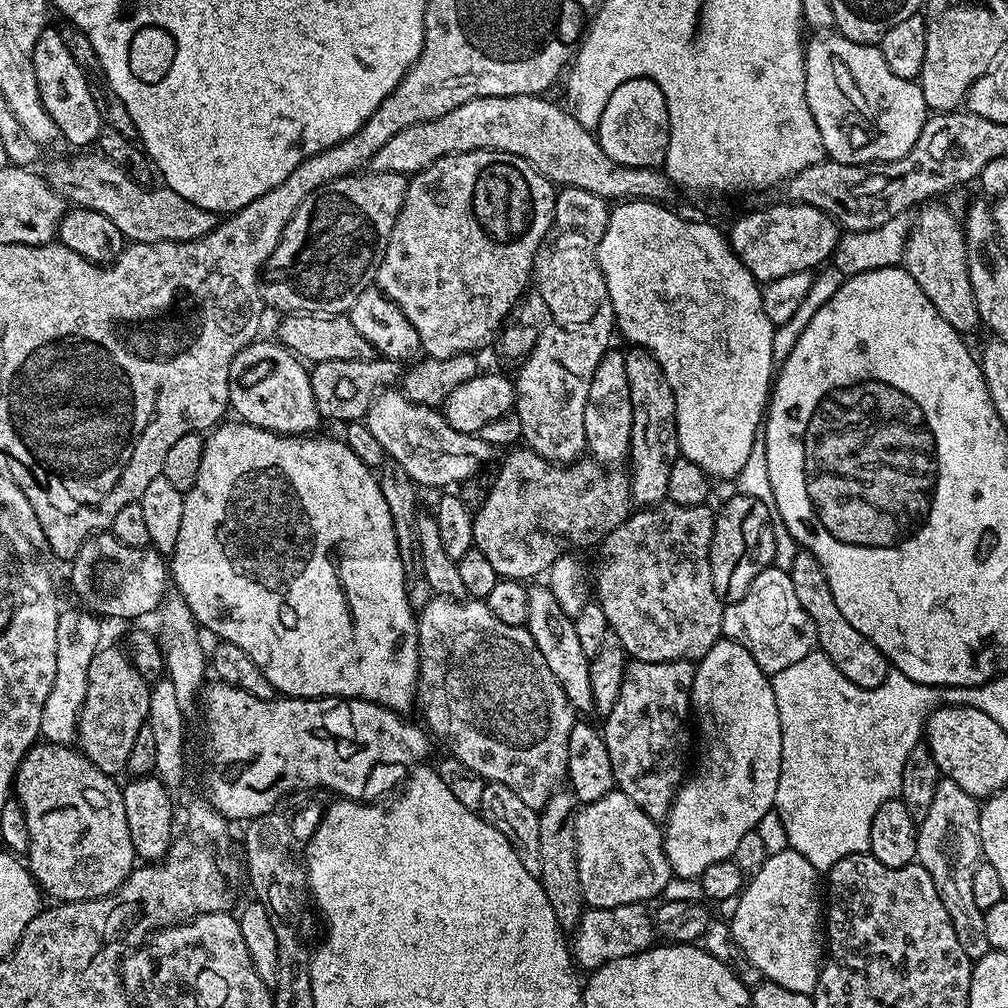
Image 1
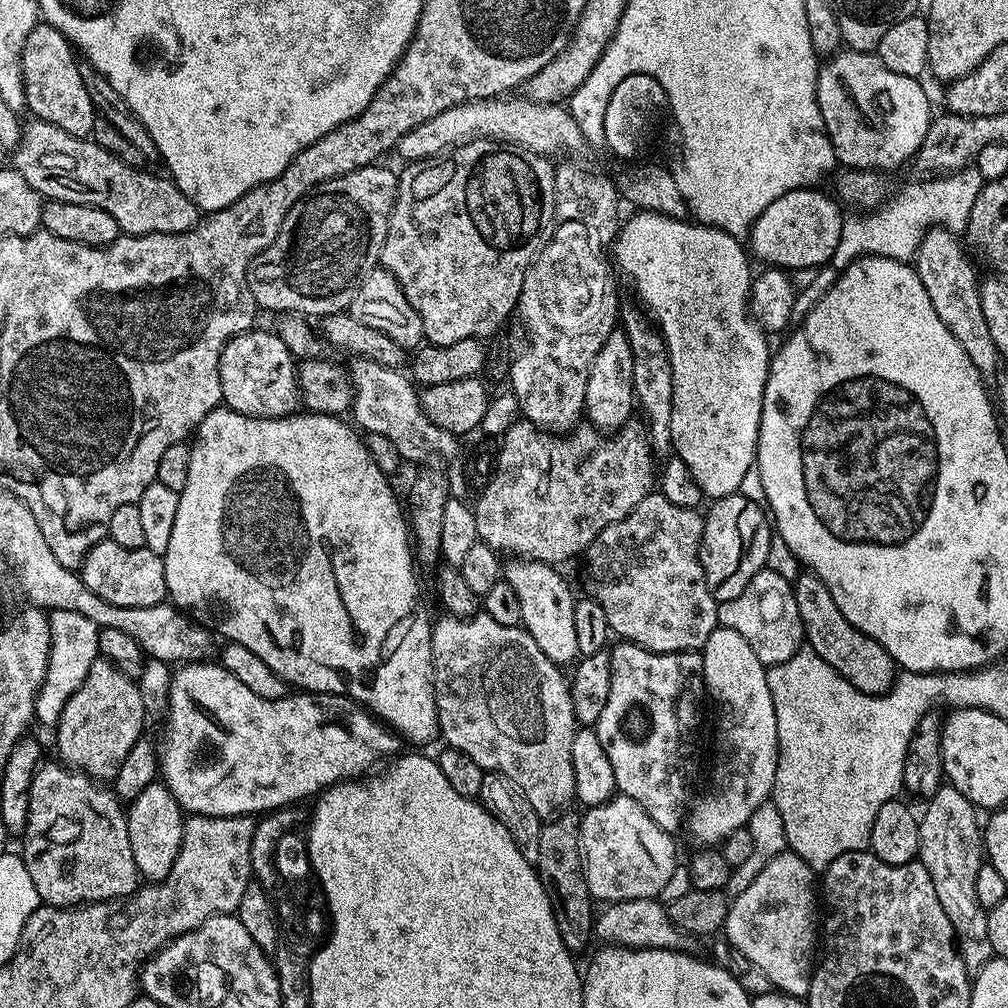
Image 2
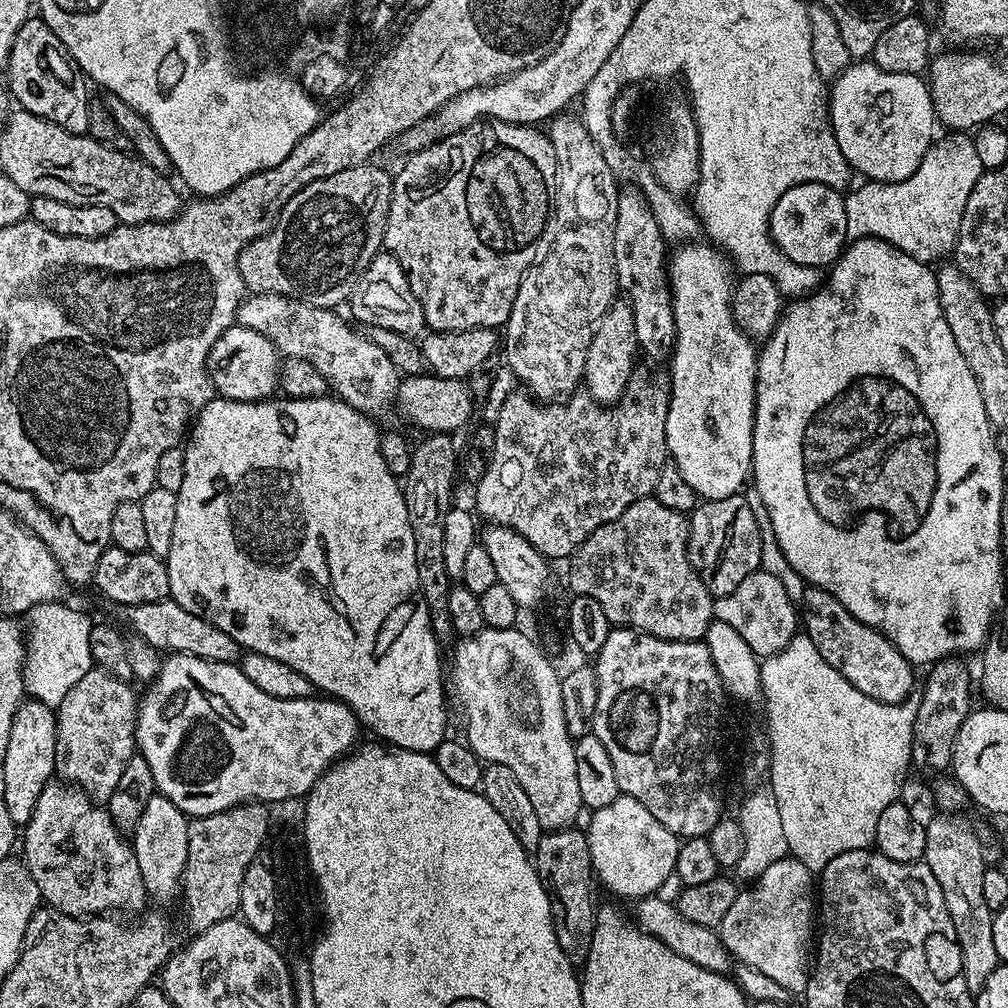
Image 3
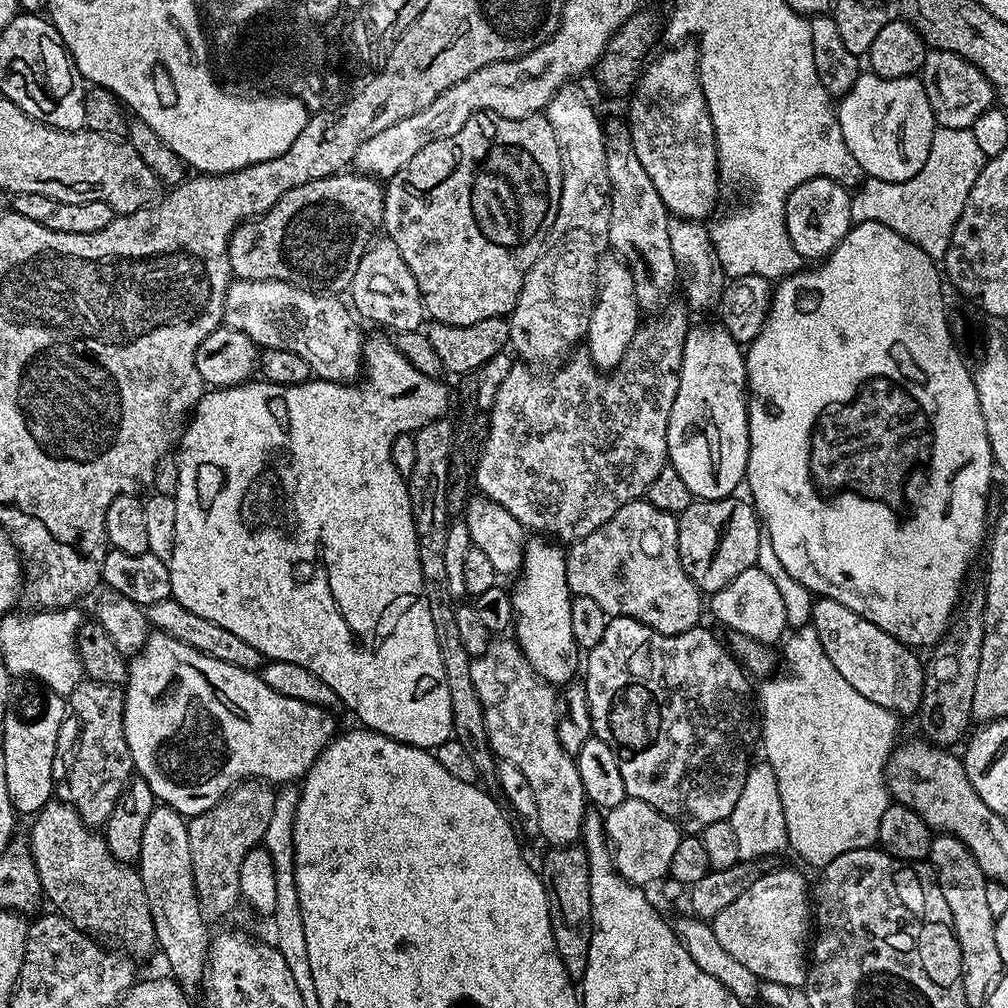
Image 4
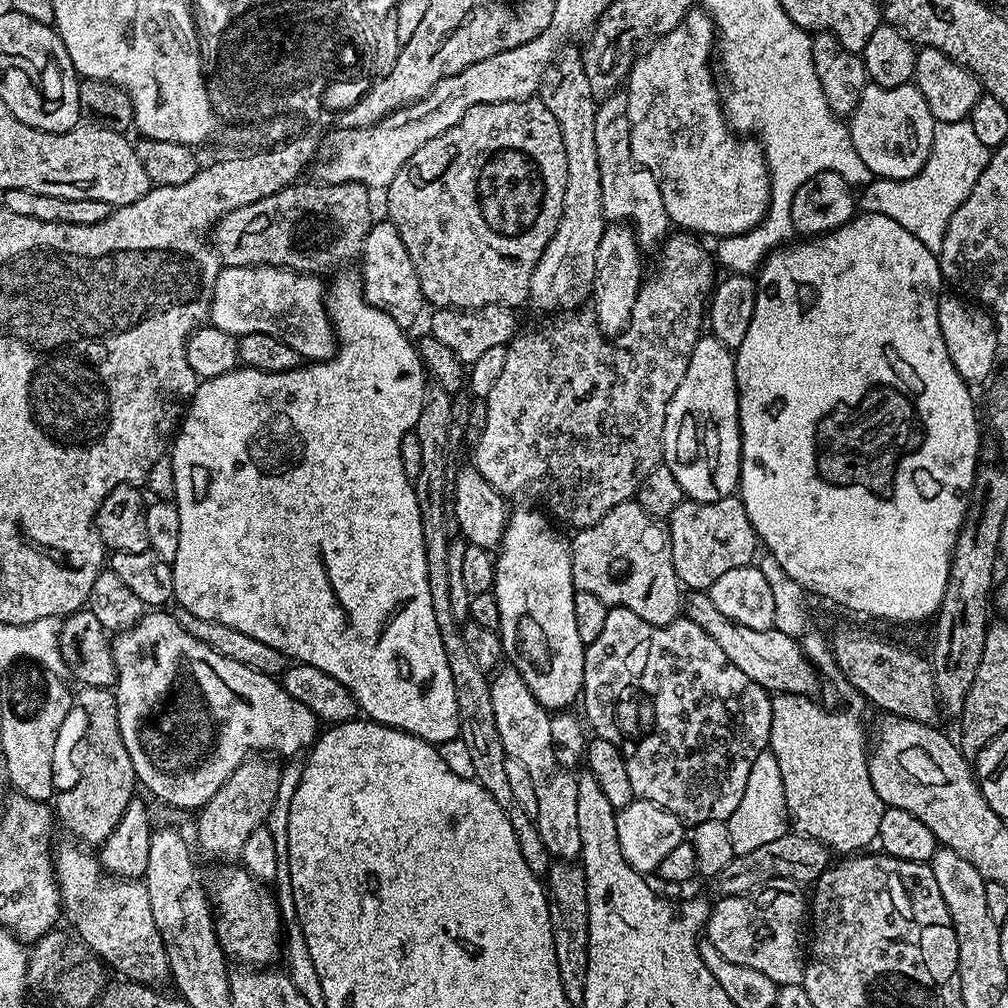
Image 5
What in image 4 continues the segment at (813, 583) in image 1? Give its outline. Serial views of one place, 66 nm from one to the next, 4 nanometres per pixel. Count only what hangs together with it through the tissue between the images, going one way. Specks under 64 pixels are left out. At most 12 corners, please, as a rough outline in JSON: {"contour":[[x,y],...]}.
{"contour":[[842,602],[810,623],[830,666],[870,702],[919,713],[924,664]]}

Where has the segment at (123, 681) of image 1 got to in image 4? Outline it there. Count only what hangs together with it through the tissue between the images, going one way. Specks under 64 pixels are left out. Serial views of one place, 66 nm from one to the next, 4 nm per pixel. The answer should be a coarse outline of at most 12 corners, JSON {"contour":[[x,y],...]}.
{"contour":[[83,679],[70,708],[80,745],[67,803],[108,822],[132,779],[124,693]]}

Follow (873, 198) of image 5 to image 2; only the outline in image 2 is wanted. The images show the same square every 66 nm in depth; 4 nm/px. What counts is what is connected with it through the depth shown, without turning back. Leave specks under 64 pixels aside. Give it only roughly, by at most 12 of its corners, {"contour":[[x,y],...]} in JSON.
{"contour":[[974,166],[916,179],[845,215],[830,261],[908,262],[932,228],[963,233],[986,183]]}

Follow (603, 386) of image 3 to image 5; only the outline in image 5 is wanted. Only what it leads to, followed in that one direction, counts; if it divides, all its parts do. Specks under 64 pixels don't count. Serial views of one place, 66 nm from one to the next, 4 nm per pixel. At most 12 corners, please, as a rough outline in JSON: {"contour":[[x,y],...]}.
{"contour":[[612,222],[598,242],[590,298],[600,331],[628,327],[640,293],[636,234]]}

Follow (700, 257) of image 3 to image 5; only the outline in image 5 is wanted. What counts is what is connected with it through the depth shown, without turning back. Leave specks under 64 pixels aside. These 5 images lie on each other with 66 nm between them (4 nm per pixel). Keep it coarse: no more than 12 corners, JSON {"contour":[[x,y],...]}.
{"contour":[[701,335],[666,406],[663,463],[685,497],[740,482],[733,349]]}

